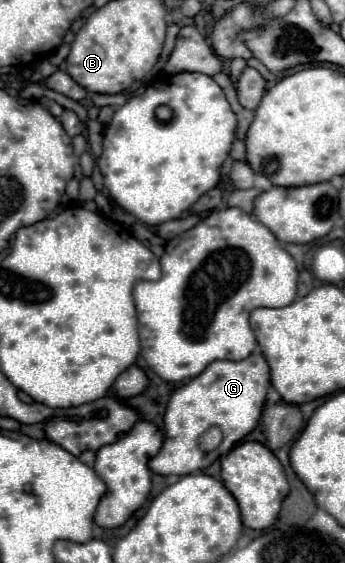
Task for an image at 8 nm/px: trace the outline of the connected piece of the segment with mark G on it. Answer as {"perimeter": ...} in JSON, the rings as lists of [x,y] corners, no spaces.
{"perimeter":[[[252,352],[240,362],[216,360],[200,376],[192,378],[184,386],[176,388],[168,400],[164,412],[164,430],[166,440],[160,448],[160,454],[150,460],[150,470],[160,476],[186,476],[200,470],[200,448],[198,436],[202,436],[210,426],[218,426],[224,432],[222,444],[216,448],[216,458],[230,452],[230,448],[248,436],[260,420],[266,392],[270,388],[270,370],[268,362],[260,352]]]}

